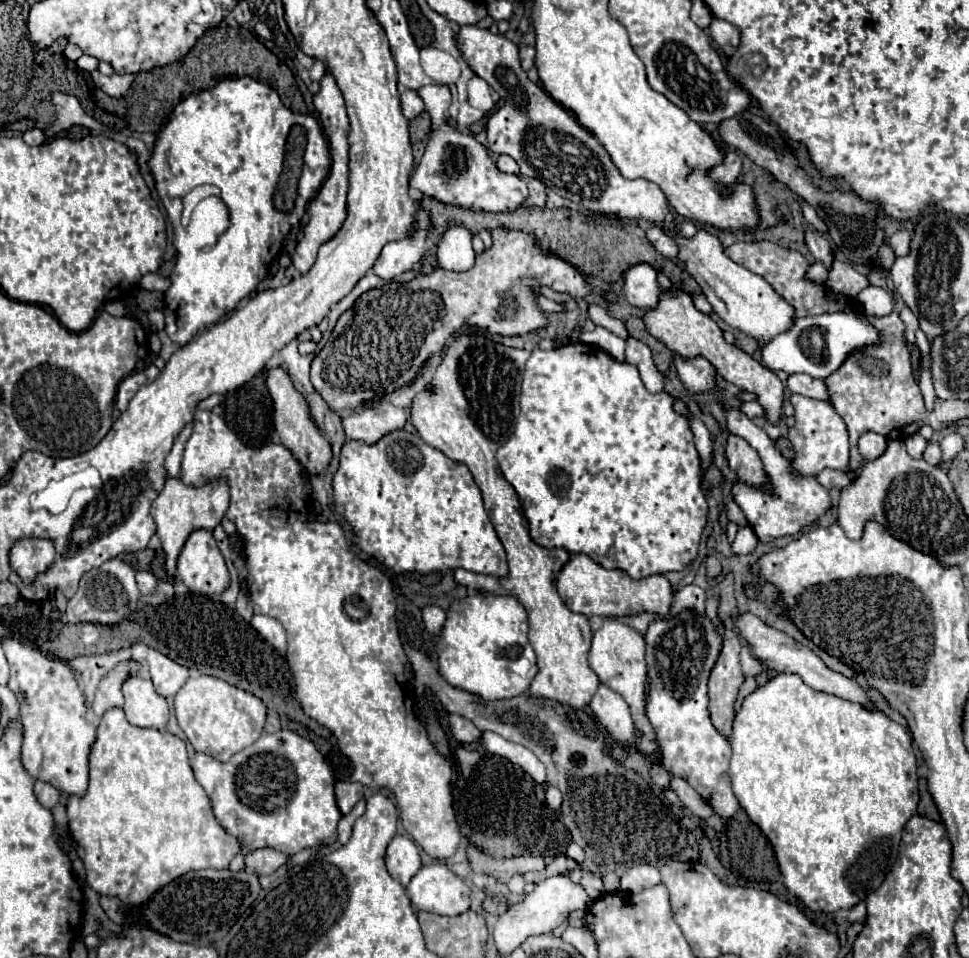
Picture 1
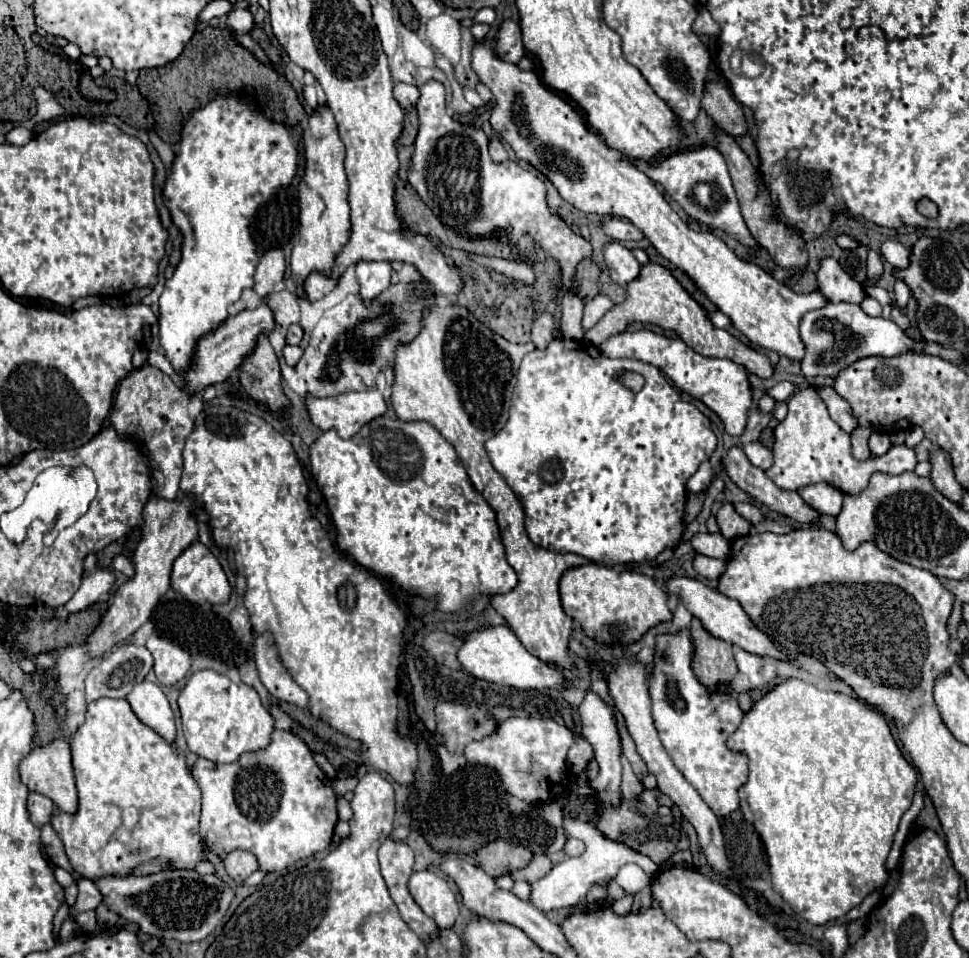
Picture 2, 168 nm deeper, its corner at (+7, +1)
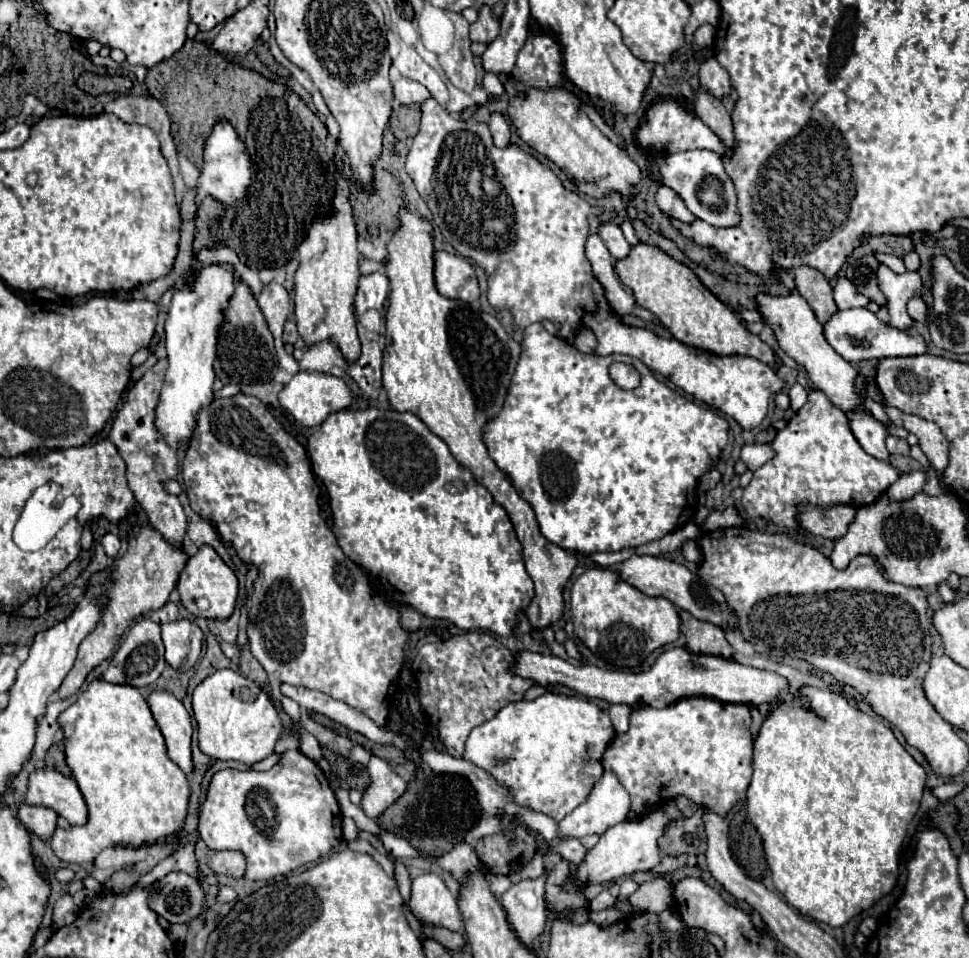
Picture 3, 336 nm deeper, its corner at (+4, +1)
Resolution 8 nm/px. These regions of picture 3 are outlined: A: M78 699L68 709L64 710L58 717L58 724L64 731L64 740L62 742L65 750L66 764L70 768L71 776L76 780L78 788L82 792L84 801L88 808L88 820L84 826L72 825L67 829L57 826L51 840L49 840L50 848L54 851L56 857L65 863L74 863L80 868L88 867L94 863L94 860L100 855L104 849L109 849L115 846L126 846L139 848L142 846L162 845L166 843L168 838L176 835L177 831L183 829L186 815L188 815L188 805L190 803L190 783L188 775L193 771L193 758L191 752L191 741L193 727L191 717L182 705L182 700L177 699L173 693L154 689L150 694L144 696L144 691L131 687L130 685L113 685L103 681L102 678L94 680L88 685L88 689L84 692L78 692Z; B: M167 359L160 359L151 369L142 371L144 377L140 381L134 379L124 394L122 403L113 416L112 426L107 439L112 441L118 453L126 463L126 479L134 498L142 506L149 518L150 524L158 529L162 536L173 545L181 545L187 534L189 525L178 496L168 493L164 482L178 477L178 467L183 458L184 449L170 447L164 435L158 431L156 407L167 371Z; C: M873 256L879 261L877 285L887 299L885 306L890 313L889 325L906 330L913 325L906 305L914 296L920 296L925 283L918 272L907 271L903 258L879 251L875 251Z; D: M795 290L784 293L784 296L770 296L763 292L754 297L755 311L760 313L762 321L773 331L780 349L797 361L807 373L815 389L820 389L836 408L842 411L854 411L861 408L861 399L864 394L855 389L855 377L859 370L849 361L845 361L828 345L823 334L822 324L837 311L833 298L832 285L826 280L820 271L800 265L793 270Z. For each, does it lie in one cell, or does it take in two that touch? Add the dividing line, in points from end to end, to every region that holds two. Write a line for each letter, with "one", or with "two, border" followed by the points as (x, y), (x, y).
A: two, border (145, 696), (148, 708), (163, 736), (167, 754), (187, 775)
B: one
C: two, border (879, 264), (883, 263), (897, 273), (902, 273), (906, 269)
D: two, border (795, 290), (805, 300), (821, 324)

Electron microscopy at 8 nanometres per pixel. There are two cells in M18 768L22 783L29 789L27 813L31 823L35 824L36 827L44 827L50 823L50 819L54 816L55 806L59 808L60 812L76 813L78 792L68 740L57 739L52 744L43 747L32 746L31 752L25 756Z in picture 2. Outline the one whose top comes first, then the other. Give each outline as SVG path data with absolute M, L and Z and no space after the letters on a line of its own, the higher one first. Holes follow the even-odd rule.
M57 739L52 744L43 747L32 746L31 752L25 756L24 761L21 761L18 768L21 781L27 786L29 792L41 793L41 795L49 797L60 812L76 813L78 792L72 767L70 742L68 740Z
M29 792L27 799L27 813L31 823L36 827L44 827L47 823L50 823L50 819L54 816L54 803L41 795L41 793Z

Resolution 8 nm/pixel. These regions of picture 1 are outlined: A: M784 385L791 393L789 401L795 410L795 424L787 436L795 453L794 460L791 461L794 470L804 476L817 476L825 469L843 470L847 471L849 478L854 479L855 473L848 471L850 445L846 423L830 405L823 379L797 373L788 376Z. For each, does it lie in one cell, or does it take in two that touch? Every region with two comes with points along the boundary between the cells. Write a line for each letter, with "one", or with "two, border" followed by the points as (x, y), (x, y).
A: two, border (791, 393), (801, 393), (809, 397), (828, 401)

